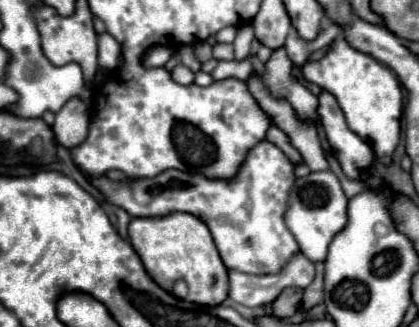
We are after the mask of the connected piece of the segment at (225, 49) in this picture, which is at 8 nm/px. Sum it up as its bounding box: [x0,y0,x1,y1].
[213,43,233,61]

